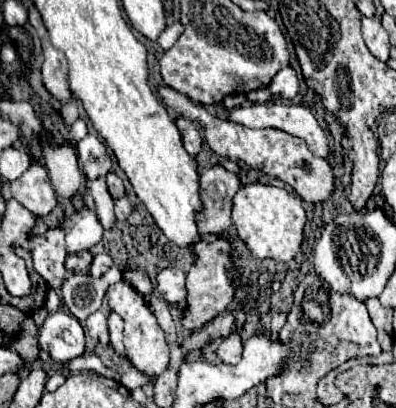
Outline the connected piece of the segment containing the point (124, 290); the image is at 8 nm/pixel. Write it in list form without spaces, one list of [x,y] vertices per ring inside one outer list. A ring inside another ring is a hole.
[[[125,282],[111,284],[107,288],[107,300],[113,312],[117,312],[125,320],[125,332],[123,332],[123,344],[125,344],[125,354],[127,360],[141,370],[143,374],[159,376],[161,372],[167,370],[169,364],[169,346],[165,342],[163,330],[159,328],[153,312],[147,308],[143,294],[139,294],[133,286],[127,286]]]

